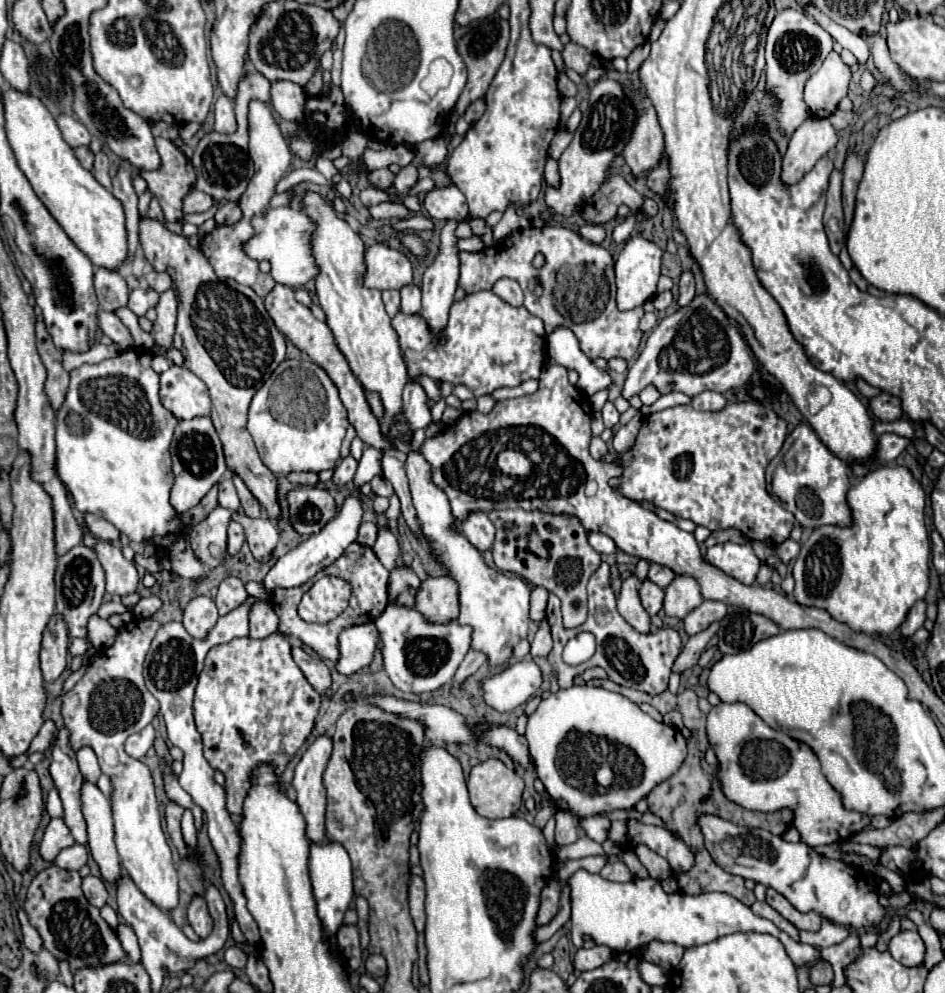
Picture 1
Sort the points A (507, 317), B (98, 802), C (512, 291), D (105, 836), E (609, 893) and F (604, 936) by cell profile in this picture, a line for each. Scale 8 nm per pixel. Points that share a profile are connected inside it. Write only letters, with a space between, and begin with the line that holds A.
A
B D
C
E F

